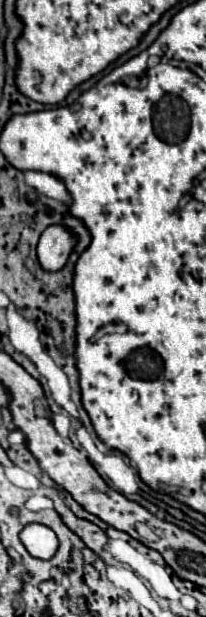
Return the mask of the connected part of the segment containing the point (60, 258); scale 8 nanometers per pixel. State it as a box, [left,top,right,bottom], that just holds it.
[38,225,76,271]

